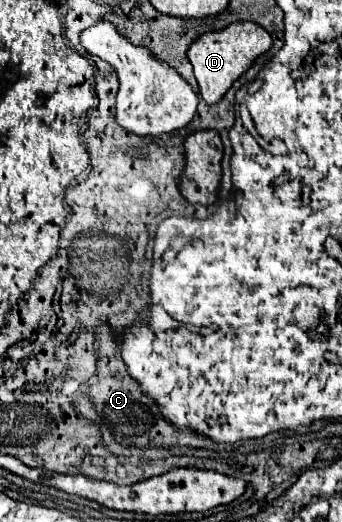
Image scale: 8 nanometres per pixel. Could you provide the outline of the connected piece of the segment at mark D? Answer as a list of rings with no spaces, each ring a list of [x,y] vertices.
[[[234,22],[222,30],[204,32],[188,48],[188,60],[194,68],[194,76],[200,86],[200,96],[208,104],[216,104],[232,86],[232,82],[242,76],[250,64],[272,46],[270,34],[256,22]]]

